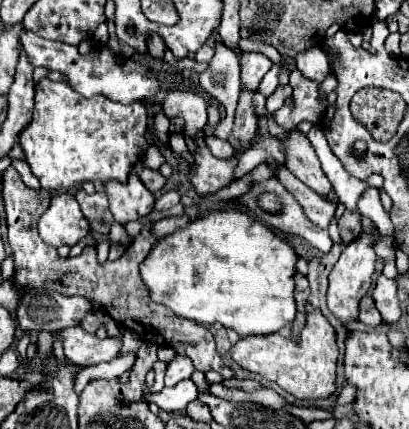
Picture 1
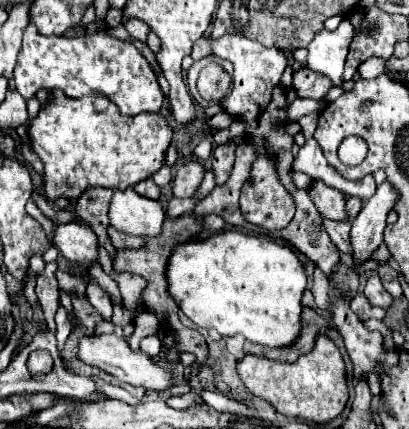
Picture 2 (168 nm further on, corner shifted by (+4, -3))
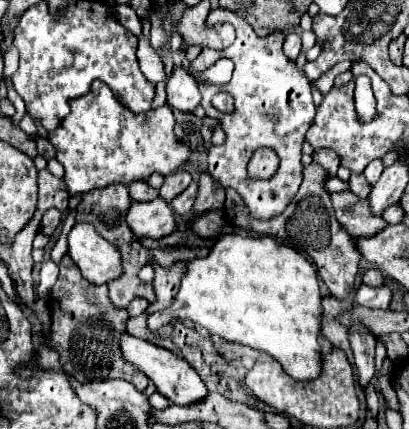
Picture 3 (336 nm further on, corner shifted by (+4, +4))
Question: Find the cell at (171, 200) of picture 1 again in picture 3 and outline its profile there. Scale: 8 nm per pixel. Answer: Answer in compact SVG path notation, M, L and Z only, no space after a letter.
M192 181L186 191L182 191L178 197L172 199L172 203L170 203L172 209L174 209L178 215L190 213L190 211L192 211L192 205L194 205L194 201L196 201L196 193L198 193L198 183Z

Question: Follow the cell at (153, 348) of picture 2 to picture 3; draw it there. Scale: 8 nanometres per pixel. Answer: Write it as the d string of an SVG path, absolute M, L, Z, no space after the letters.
M236 233L220 235L206 257L196 257L186 263L182 285L174 303L168 309L150 315L147 319L148 329L156 333L174 317L190 319L196 327L204 327L224 341L242 343L270 353L294 379L308 381L318 377L320 373L318 335L322 331L322 305L316 271L302 253L284 245L276 237L242 237Z

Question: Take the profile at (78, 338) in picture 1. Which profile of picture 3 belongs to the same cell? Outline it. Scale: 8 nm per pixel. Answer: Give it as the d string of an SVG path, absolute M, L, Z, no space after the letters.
M124 333L120 337L120 351L122 351L122 359L128 361L130 365L134 365L138 371L142 371L158 387L158 391L164 397L168 397L172 403L190 405L190 403L200 401L200 399L206 397L208 389L204 387L204 383L198 377L198 373L188 365L188 361L178 357L176 353L172 353L172 351L160 347L160 345L154 345L154 343L146 341L146 339L132 337L128 333Z

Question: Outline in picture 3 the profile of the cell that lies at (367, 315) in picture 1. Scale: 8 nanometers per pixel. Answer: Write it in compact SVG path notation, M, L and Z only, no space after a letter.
M362 283L354 293L354 303L370 309L388 309L390 299L392 299L392 291L386 285L380 289L372 289Z

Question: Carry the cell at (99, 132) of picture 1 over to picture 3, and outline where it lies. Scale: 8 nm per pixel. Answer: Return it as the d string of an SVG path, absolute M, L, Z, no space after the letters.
M96 79L92 83L90 93L70 101L70 115L66 115L54 131L48 131L48 141L56 149L56 159L64 165L64 183L66 183L68 193L78 195L78 193L86 193L92 189L100 189L104 185L112 185L112 183L128 185L132 181L148 179L154 171L162 175L174 173L190 155L186 143L176 139L174 123L176 119L168 105L150 109L148 113L134 115L114 97L112 89L104 81Z

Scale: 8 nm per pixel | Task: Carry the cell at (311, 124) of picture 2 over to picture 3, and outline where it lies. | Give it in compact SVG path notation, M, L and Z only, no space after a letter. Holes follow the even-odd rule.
M212 9L208 19L208 25L214 23L232 23L236 29L236 41L222 51L202 47L202 51L196 61L190 63L190 70L197 78L200 93L202 93L202 107L210 117L218 117L222 121L222 129L226 133L224 145L212 145L208 149L208 171L214 179L218 179L224 187L232 187L238 191L238 195L244 199L250 217L254 219L272 219L294 201L294 195L300 189L302 183L302 141L304 135L314 119L316 107L312 101L310 81L304 77L298 67L288 61L282 53L284 33L276 31L268 37L258 37L254 29L240 19L236 13L226 9ZM228 58L234 61L234 75L228 85L208 85L199 79L198 75L212 66L217 60ZM220 91L226 91L234 99L234 111L222 113L212 105L212 97ZM258 149L272 149L278 159L280 167L270 179L252 179L248 175L248 163Z

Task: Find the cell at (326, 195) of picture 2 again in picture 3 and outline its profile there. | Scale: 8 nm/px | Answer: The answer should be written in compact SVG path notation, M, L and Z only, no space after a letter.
M350 191L330 193L330 199L334 205L336 219L340 221L340 225L344 225L344 229L350 235L364 237L368 233L376 233L376 229L384 229L386 221L382 217L372 217L372 213L368 209L368 201L364 207L364 201L358 199L356 195L352 195Z

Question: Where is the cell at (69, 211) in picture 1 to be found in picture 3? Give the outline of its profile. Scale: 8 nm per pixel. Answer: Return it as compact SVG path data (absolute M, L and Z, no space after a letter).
M76 223L72 227L68 233L68 253L94 285L104 285L122 275L120 253L100 237L92 223Z

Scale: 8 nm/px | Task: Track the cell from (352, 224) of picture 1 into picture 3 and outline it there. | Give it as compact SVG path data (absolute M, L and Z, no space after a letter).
M352 175L350 181L348 181L348 185L350 185L350 191L352 191L354 195L358 195L360 199L366 199L368 193L370 193L370 185L364 181L362 175Z

